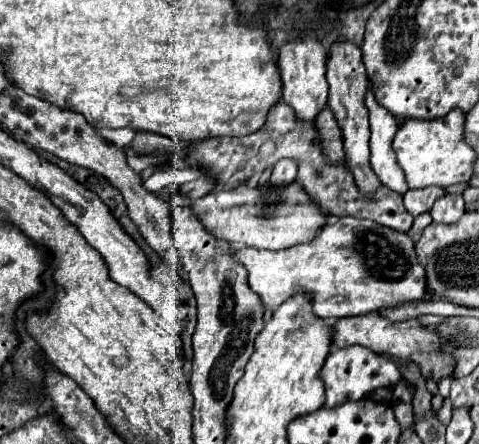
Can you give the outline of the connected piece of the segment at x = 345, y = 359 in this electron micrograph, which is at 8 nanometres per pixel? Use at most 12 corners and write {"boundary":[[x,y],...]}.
{"boundary":[[371,349],[329,353],[325,407],[395,385],[401,373]]}

